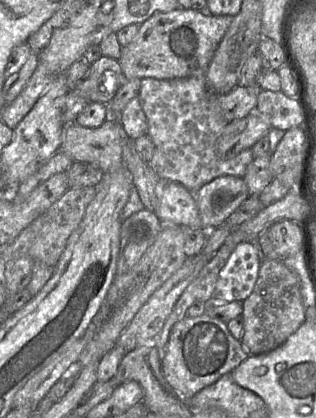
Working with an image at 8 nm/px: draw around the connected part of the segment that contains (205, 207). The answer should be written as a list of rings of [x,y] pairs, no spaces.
[[[220,176],[195,192],[204,228],[216,228],[251,196],[243,177]]]

